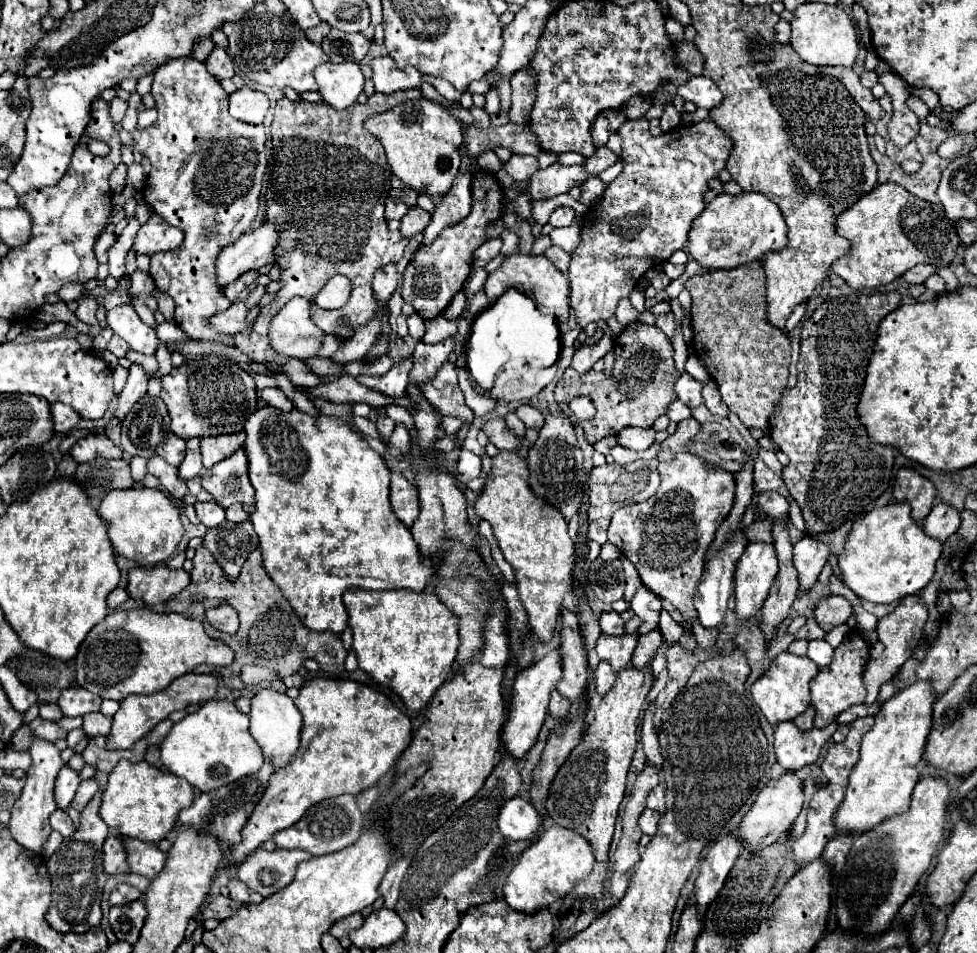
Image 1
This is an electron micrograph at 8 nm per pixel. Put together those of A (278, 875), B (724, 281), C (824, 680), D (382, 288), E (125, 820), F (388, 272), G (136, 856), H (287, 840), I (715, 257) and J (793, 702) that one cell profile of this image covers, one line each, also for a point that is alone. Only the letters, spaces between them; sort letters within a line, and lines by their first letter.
A
B
C
D F
E
G
H
I
J

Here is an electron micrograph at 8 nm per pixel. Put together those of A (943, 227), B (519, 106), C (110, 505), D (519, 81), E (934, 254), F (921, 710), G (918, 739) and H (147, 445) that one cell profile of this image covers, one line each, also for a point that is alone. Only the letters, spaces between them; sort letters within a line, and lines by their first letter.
A E
B D
C
F G
H

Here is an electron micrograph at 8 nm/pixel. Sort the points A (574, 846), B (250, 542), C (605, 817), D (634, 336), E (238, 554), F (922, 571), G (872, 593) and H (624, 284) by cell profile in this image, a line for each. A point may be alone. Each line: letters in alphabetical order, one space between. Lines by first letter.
A
B E
C
D
F G
H

